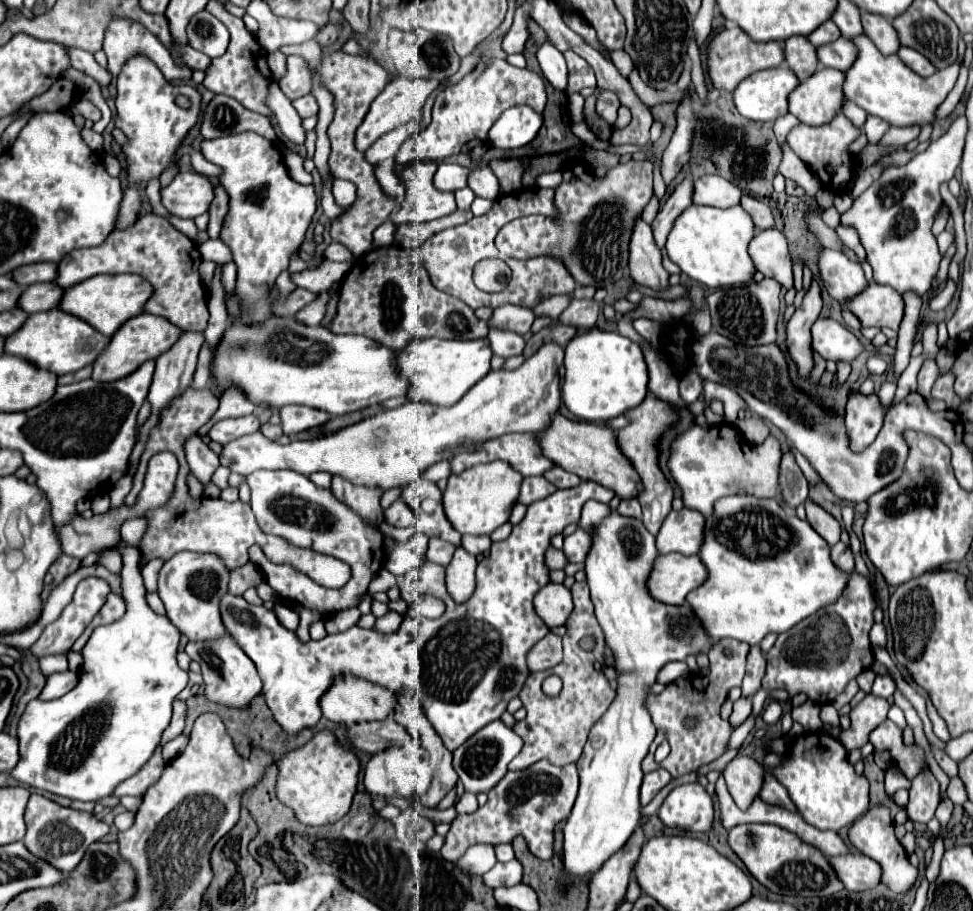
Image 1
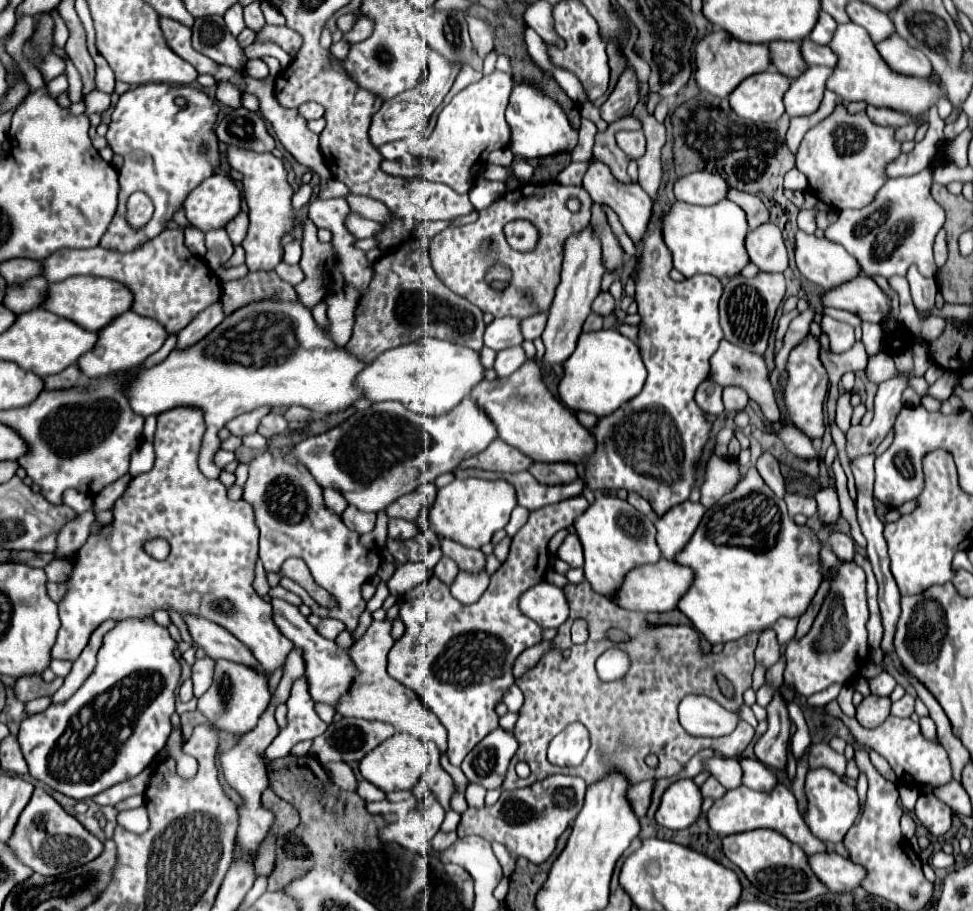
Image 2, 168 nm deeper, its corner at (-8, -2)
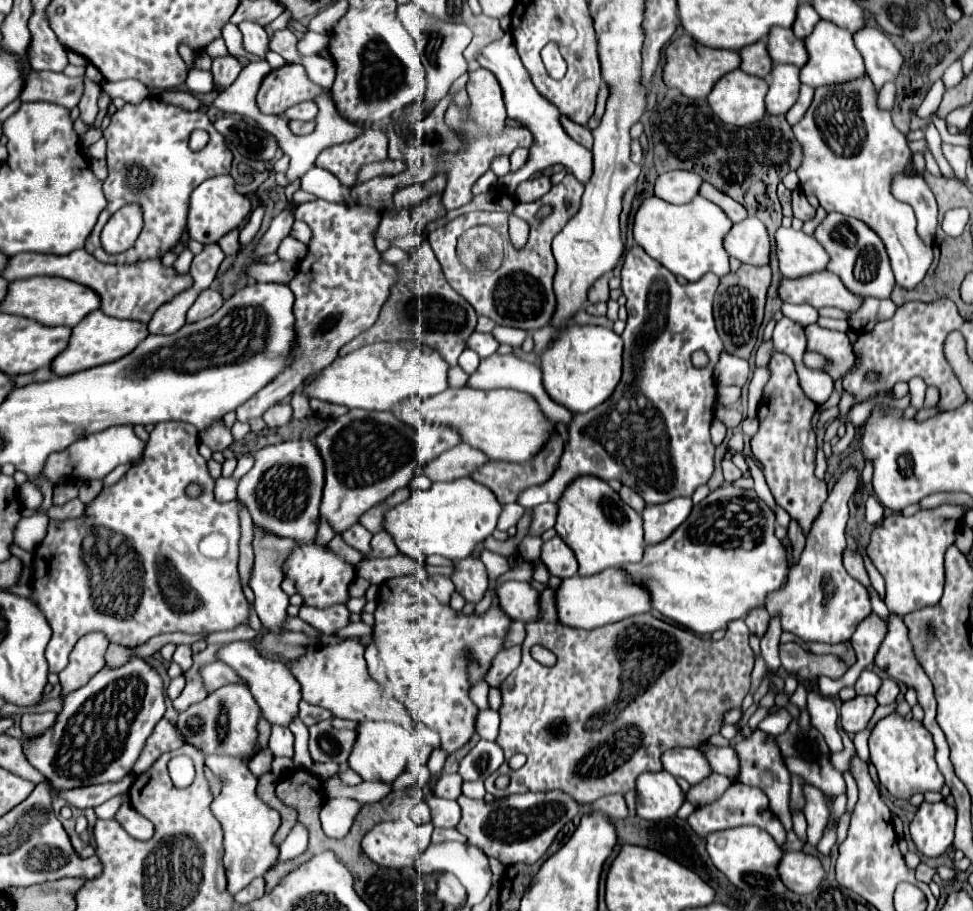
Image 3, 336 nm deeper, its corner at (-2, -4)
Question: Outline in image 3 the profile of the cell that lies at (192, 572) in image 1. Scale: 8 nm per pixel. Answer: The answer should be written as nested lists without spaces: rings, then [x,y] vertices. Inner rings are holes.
[[[233,641],[233,643],[225,645],[219,651],[217,659],[227,663],[229,667],[233,667],[237,671],[237,675],[247,681],[251,695],[259,703],[263,719],[267,719],[271,725],[289,727],[289,723],[299,715],[299,707],[297,707],[301,701],[299,683],[293,679],[293,675],[287,671],[287,667],[283,663],[263,659],[247,641]]]

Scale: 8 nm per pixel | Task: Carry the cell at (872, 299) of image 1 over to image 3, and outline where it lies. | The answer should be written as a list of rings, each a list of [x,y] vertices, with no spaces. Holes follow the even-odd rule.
[[[829,271],[811,273],[811,277],[801,279],[783,277],[779,281],[777,293],[783,303],[807,303],[815,309],[837,307],[851,313],[861,305],[861,297],[847,291],[841,279]]]

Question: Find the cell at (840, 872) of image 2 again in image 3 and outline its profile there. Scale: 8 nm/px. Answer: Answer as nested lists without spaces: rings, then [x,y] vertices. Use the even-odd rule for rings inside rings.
[[[787,851],[777,865],[777,873],[793,893],[811,893],[825,877],[821,861],[803,851]]]

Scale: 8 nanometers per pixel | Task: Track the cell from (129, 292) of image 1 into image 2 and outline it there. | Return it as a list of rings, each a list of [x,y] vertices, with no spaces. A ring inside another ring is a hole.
[[[69,277],[61,283],[49,285],[43,309],[55,315],[63,315],[65,319],[81,325],[87,331],[99,333],[103,327],[109,325],[109,321],[129,311],[129,303],[133,303],[133,293],[123,283],[101,277]]]

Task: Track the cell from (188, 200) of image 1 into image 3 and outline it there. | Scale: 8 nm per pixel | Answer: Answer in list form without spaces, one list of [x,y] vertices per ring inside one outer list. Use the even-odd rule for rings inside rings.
[[[217,175],[217,177],[211,177],[211,179],[203,181],[191,193],[187,233],[189,233],[191,239],[195,239],[203,245],[217,243],[231,229],[239,229],[249,213],[251,213],[251,203],[245,195],[235,191],[235,179],[231,175]]]

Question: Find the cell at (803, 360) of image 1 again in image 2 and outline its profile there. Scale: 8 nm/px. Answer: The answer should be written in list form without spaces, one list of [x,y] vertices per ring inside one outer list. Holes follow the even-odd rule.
[[[807,335],[799,345],[789,353],[787,361],[787,383],[783,387],[783,405],[787,417],[811,439],[819,439],[825,431],[823,425],[823,399],[829,389],[827,369],[819,357],[819,341],[815,335]]]

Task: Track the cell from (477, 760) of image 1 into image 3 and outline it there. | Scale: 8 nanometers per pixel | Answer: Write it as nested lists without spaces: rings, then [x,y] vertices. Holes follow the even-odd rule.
[[[479,741],[459,763],[459,775],[463,781],[483,781],[503,763],[503,751],[493,741]]]

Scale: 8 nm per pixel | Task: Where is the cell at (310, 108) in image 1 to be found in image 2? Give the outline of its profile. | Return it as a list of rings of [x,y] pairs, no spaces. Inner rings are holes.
[[[303,103],[301,107],[299,107],[299,113],[307,119],[307,121],[311,121],[311,119],[321,119],[323,117],[323,113],[325,113],[325,109],[319,105],[319,103]]]

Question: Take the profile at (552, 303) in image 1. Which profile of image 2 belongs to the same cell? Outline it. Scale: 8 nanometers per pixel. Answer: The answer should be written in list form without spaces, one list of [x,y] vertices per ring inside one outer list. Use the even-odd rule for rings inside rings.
[[[541,313],[541,315],[533,315],[529,319],[523,319],[521,321],[521,331],[523,331],[523,337],[525,339],[535,339],[543,333],[545,329],[545,323],[547,323],[547,313]]]

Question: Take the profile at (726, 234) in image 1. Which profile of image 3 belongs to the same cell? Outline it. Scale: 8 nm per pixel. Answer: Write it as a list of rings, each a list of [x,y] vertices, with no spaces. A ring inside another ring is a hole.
[[[647,197],[633,215],[633,239],[673,275],[697,281],[705,273],[715,273],[717,277],[729,273],[729,255],[723,249],[723,237],[731,225],[727,215],[703,197],[695,197],[687,205],[671,205],[659,197]]]

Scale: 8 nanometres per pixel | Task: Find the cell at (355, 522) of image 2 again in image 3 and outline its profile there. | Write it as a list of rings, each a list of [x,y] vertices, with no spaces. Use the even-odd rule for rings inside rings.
[[[355,523],[353,527],[349,527],[343,535],[343,541],[349,545],[349,547],[353,547],[353,549],[357,549],[359,553],[369,553],[369,541],[371,541],[371,533],[363,527],[363,525],[359,525],[359,523]]]

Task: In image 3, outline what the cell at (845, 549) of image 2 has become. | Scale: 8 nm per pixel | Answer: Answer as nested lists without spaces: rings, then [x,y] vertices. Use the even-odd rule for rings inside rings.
[[[847,549],[845,555],[843,555],[843,563],[845,563],[845,569],[851,577],[855,577],[861,585],[869,587],[871,581],[869,581],[869,575],[865,571],[865,565],[863,565],[863,555],[859,555],[857,551],[851,551]]]

